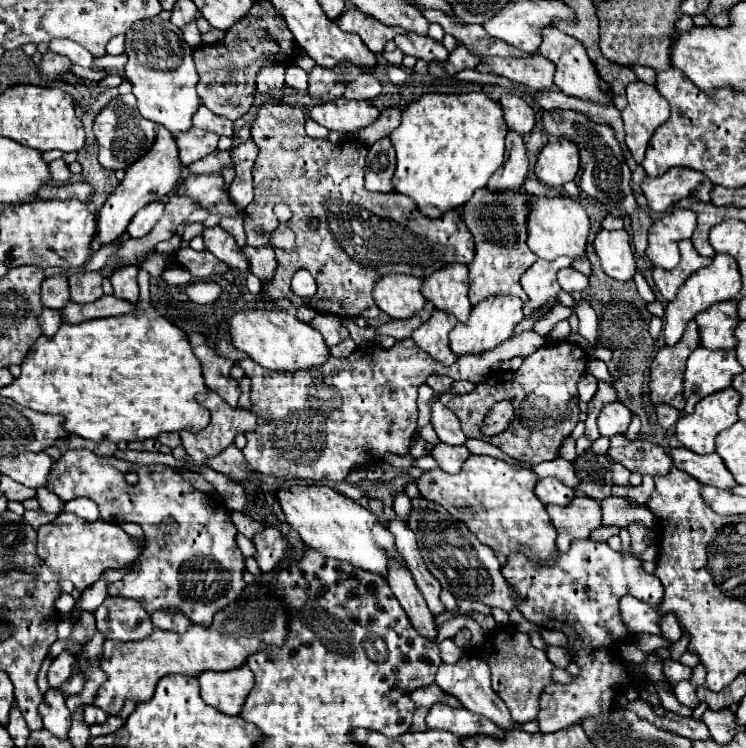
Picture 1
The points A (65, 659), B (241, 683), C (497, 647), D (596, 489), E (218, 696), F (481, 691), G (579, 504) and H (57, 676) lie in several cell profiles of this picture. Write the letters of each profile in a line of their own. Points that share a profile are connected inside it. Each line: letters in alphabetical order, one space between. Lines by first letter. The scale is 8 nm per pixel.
A H
B E
C
D
F
G

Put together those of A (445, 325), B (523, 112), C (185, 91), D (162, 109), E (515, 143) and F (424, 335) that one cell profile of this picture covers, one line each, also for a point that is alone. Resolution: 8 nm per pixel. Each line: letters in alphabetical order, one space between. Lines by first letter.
A F
B
C D
E

